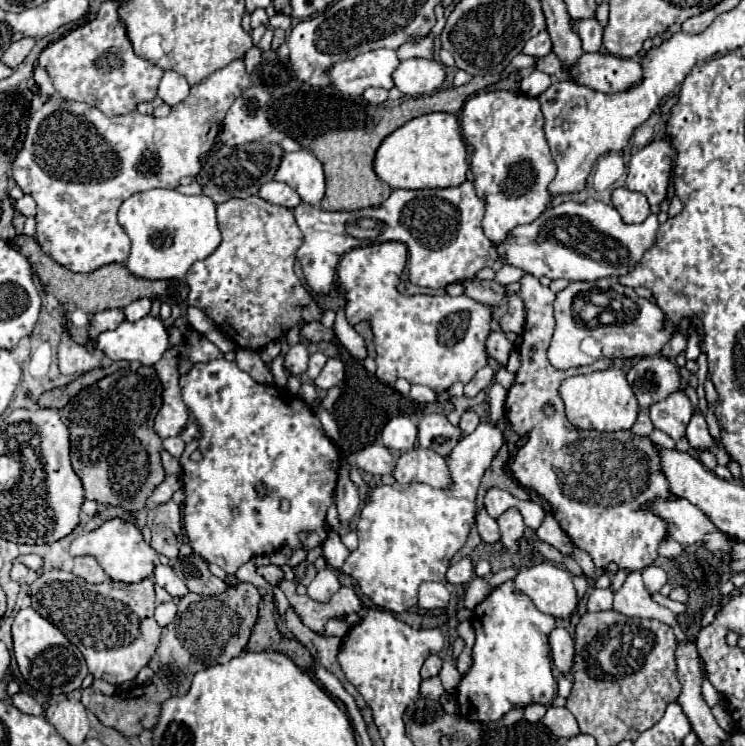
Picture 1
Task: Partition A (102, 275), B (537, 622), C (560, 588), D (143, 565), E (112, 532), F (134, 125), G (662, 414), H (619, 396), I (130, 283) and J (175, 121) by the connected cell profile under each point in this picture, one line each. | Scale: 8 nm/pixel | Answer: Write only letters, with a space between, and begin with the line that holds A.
A I
B
C
D E
F J
G
H

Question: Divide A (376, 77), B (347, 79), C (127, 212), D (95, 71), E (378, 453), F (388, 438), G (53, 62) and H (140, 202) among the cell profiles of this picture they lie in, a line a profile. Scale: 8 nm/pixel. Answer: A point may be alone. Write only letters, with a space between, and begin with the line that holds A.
A B
C H
D G
E
F

